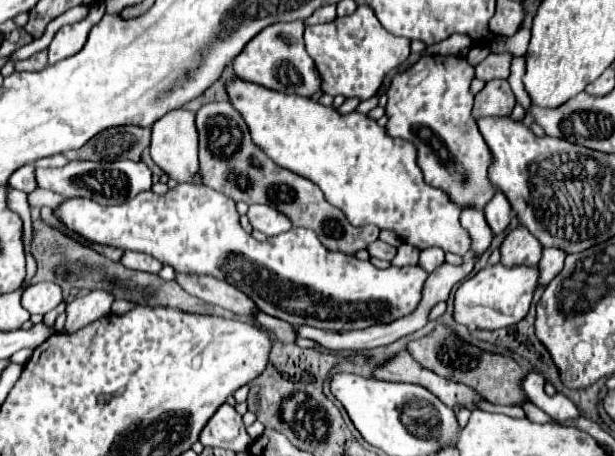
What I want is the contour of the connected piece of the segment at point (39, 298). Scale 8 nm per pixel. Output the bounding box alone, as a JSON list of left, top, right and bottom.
[22,282,64,314]

